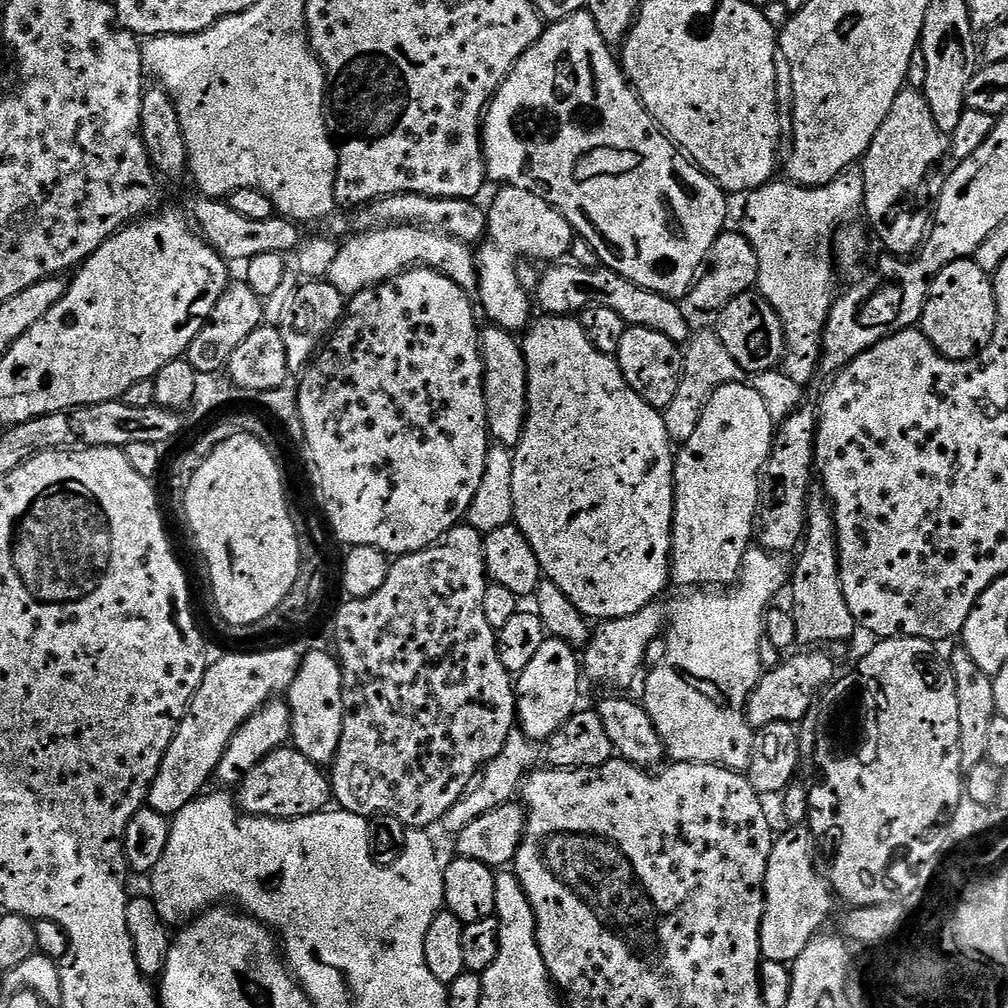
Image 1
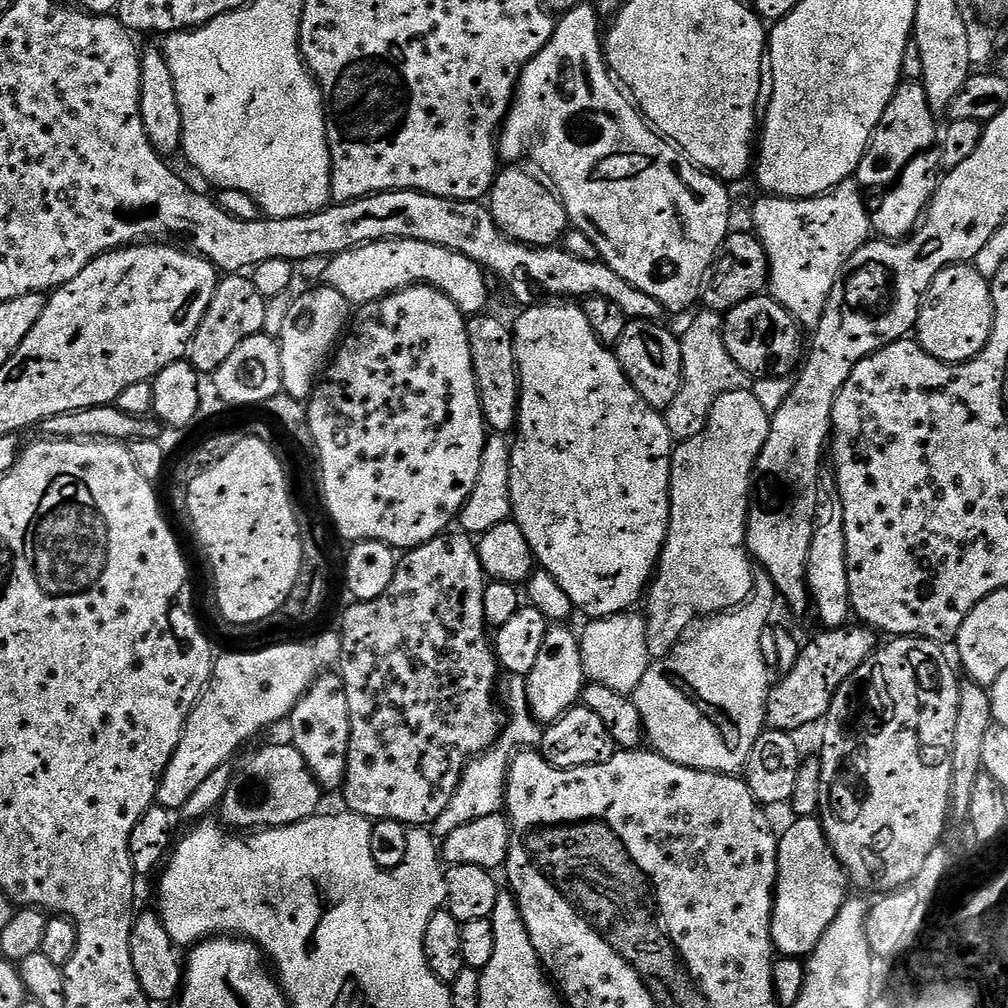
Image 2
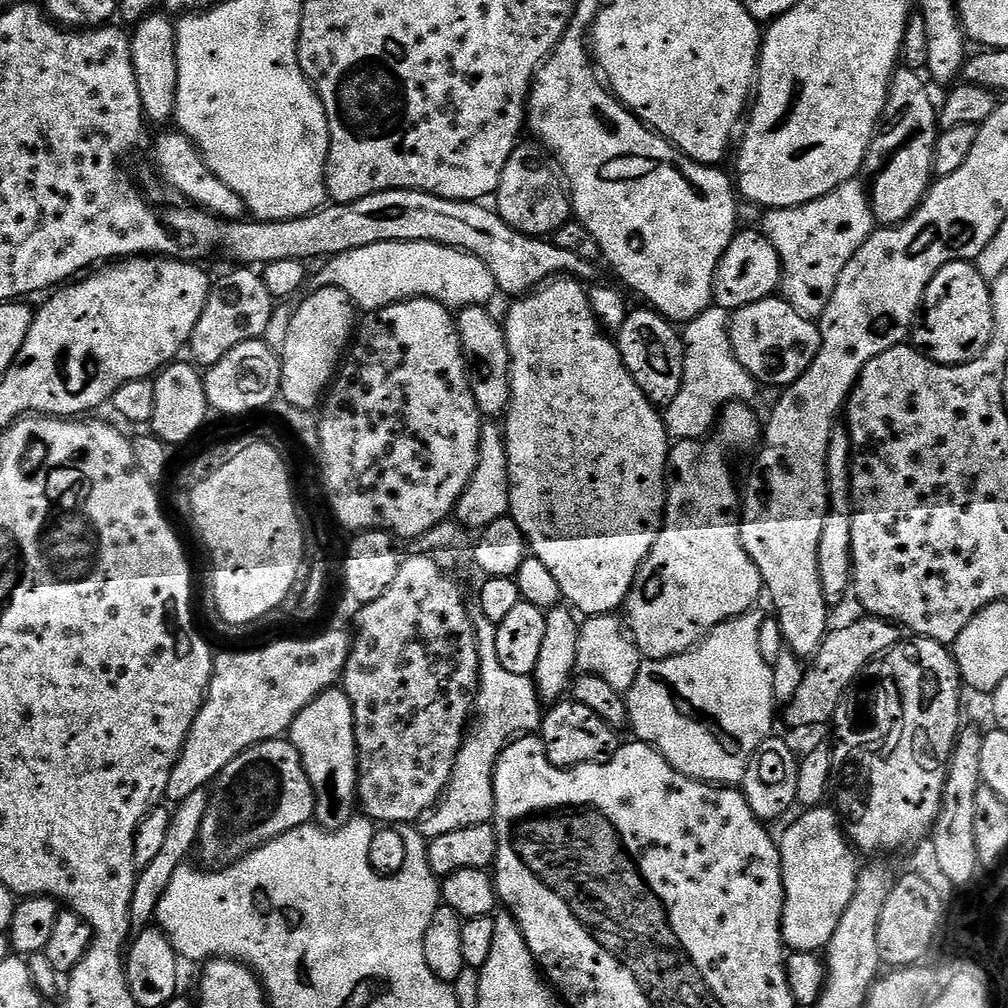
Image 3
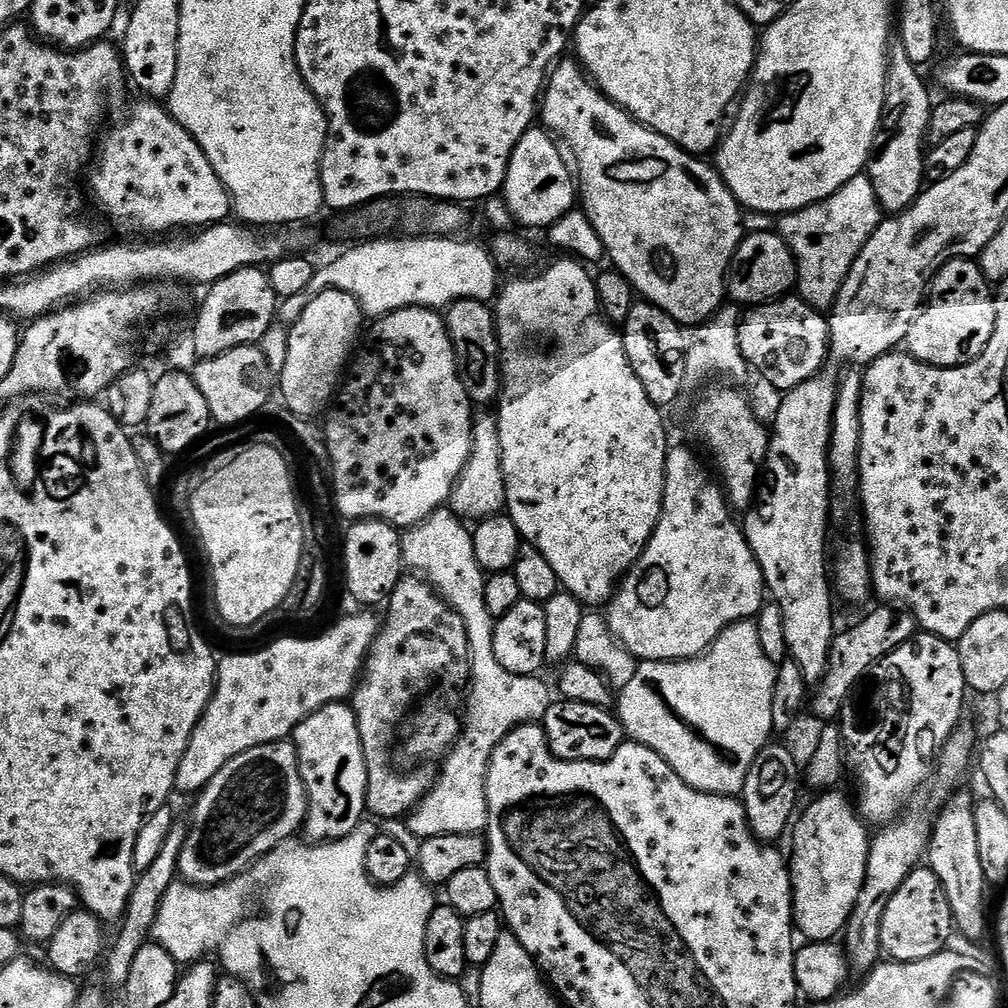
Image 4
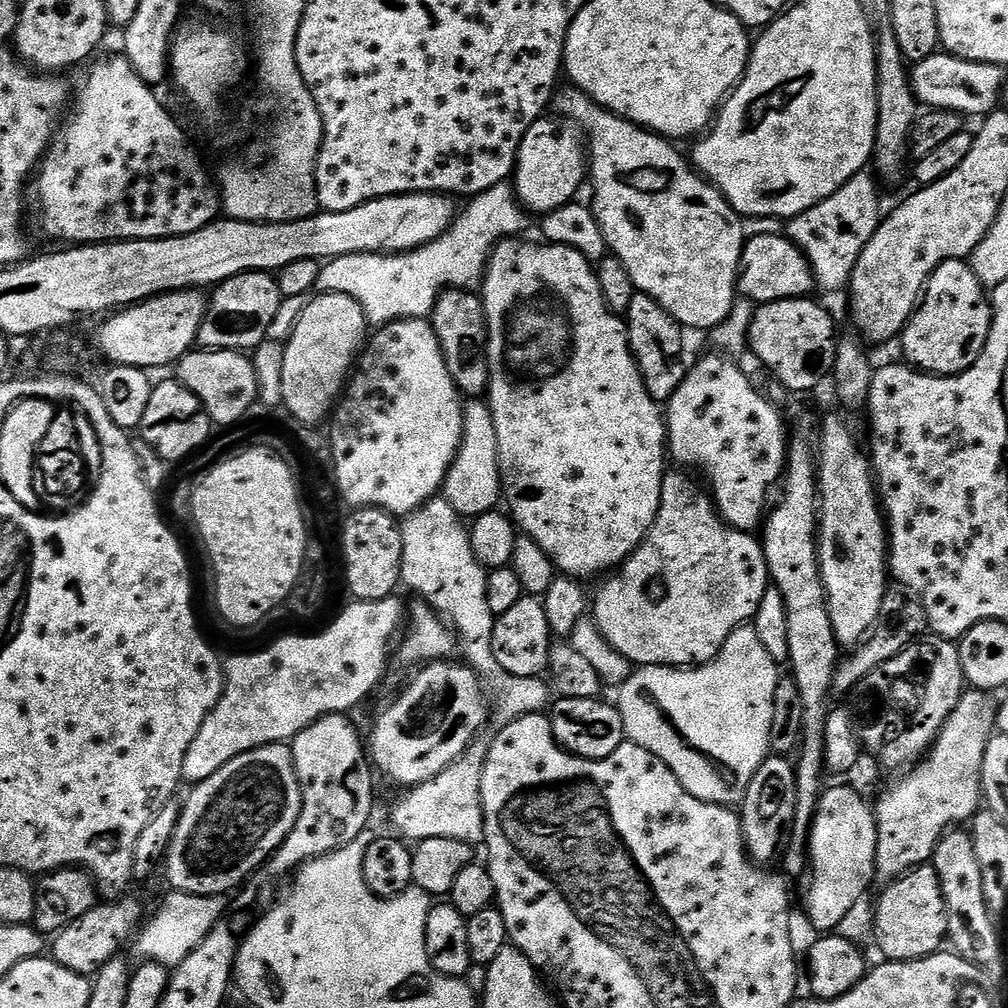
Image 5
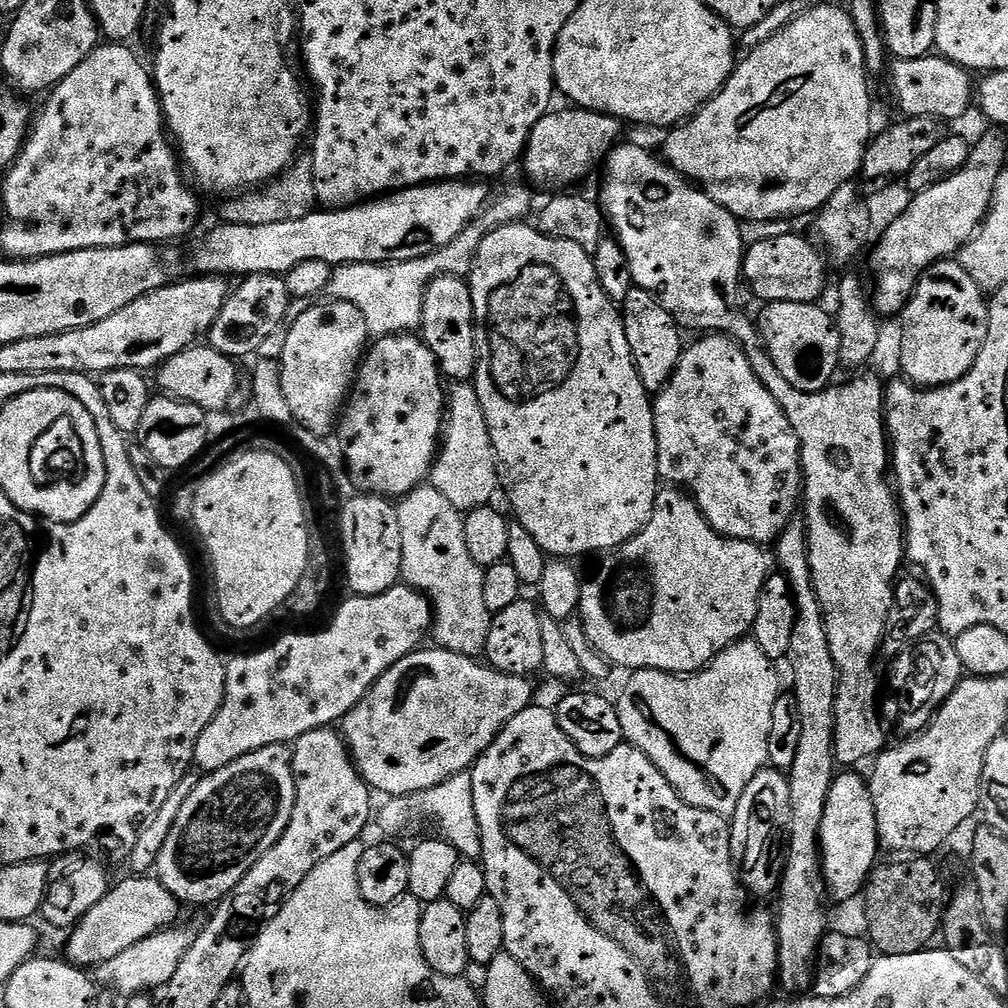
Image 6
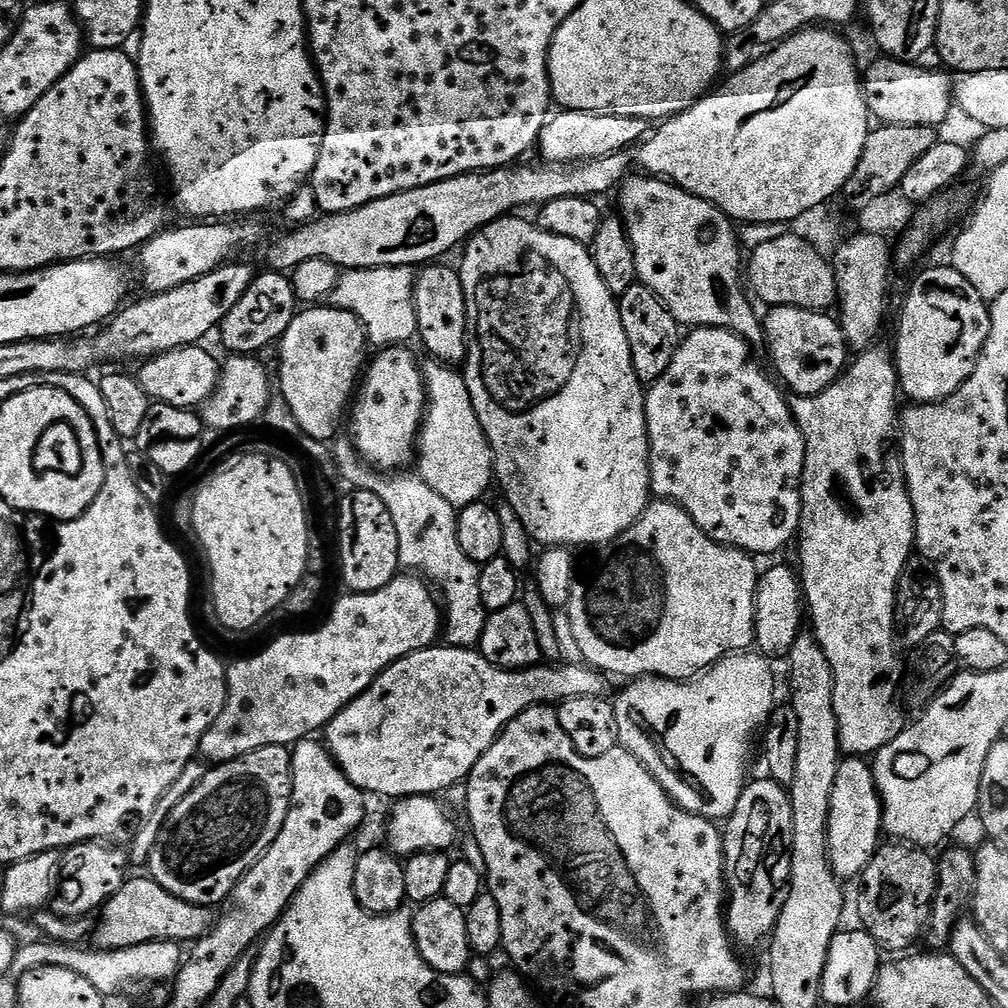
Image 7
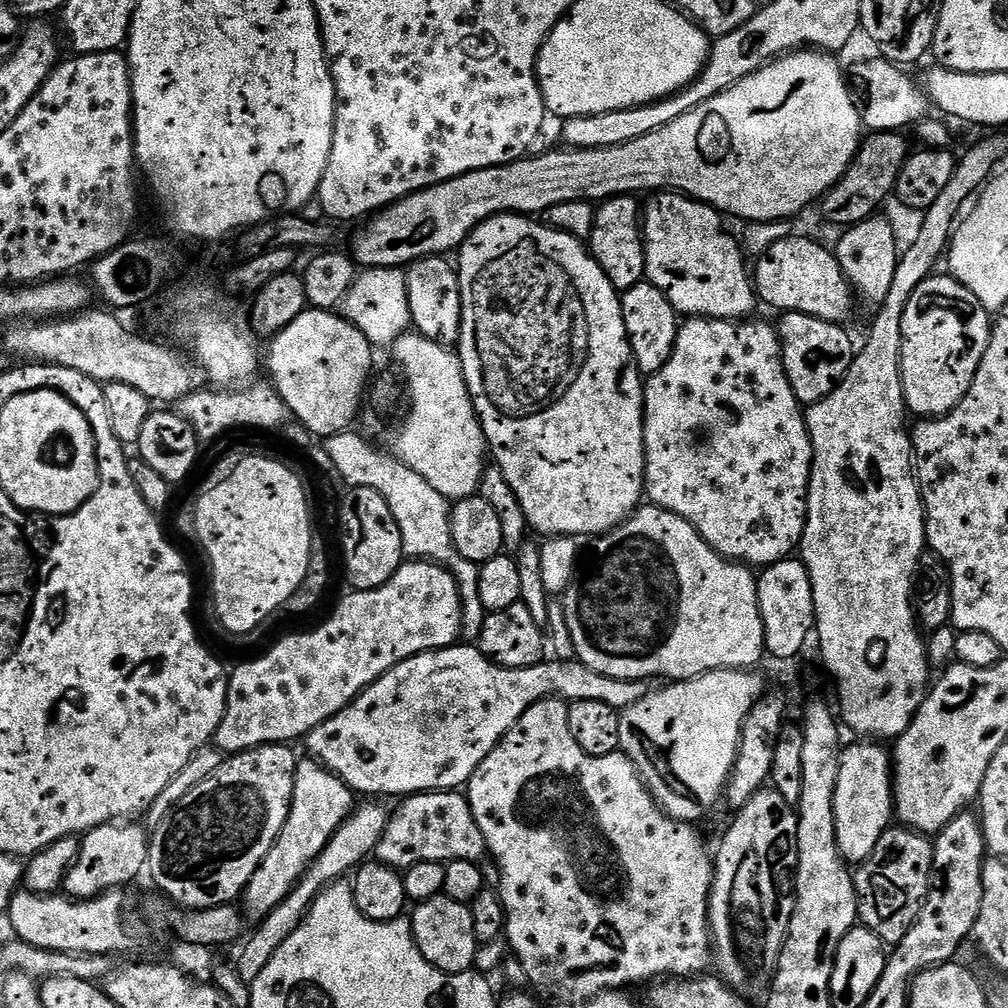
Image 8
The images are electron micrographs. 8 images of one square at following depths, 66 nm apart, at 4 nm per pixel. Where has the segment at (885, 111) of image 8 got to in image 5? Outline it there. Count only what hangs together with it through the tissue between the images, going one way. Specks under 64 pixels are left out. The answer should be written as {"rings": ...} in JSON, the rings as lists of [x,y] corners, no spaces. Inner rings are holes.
{"rings":[[[943,50],[914,64],[910,72],[912,92],[925,109],[941,108],[958,112],[965,117],[987,117],[997,111],[1000,95],[1004,92],[1005,69],[998,64],[964,60]]]}

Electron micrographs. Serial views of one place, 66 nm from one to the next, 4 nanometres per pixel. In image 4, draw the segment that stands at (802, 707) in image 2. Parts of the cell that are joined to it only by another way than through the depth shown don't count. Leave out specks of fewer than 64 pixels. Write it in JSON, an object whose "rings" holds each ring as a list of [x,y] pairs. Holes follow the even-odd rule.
{"rings":[[[884,602],[869,614],[865,620],[857,622],[853,628],[839,633],[832,642],[832,657],[828,659],[828,673],[815,685],[810,696],[810,712],[820,719],[820,722],[832,722],[841,714],[845,700],[849,699],[852,687],[869,675],[873,665],[884,659],[896,647],[908,643],[917,635],[918,625],[916,617],[911,611],[900,606],[893,606]]]}

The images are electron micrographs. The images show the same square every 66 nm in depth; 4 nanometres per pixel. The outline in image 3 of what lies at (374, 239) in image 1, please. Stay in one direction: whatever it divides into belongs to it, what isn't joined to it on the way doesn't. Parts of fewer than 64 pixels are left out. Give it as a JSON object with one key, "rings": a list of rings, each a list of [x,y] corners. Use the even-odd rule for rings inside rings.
{"rings":[[[382,242],[374,246],[362,246],[358,250],[343,252],[331,257],[325,268],[313,271],[306,284],[309,289],[337,288],[345,292],[357,309],[371,314],[380,309],[397,304],[399,300],[415,300],[417,296],[426,296],[440,304],[448,305],[449,309],[459,310],[469,308],[471,304],[481,306],[491,305],[492,295],[497,295],[498,289],[490,270],[476,256],[468,252],[459,252],[456,248],[447,248],[441,244],[430,242]]]}

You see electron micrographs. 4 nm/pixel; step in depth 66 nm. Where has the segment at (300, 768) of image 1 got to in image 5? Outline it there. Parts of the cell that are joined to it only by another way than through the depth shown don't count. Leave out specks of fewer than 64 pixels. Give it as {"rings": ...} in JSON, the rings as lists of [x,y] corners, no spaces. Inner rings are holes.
{"rings":[[[287,743],[267,744],[261,748],[250,750],[238,758],[234,758],[226,766],[222,766],[222,770],[218,770],[218,774],[210,774],[210,778],[206,778],[200,784],[195,785],[191,791],[188,801],[186,799],[183,801],[180,817],[178,818],[178,826],[174,830],[174,838],[168,843],[168,854],[165,856],[162,865],[162,872],[168,875],[168,880],[172,883],[171,887],[177,892],[185,892],[188,896],[223,897],[225,895],[224,892],[230,891],[229,893],[231,893],[233,890],[239,889],[251,877],[252,873],[261,867],[264,861],[284,843],[284,840],[290,834],[290,830],[294,830],[294,822],[298,822],[298,814],[300,813],[300,779],[296,776],[292,749]]]}

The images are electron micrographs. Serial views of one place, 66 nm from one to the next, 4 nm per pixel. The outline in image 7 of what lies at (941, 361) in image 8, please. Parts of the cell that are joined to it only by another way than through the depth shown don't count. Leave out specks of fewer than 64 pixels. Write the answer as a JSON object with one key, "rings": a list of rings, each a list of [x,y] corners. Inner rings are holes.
{"rings":[[[951,266],[928,268],[912,284],[908,297],[904,300],[904,309],[900,312],[900,333],[896,336],[894,359],[896,375],[900,378],[900,392],[908,395],[909,401],[918,404],[933,404],[946,399],[954,390],[962,386],[974,374],[976,359],[984,348],[990,334],[990,304],[983,296],[958,274]]]}

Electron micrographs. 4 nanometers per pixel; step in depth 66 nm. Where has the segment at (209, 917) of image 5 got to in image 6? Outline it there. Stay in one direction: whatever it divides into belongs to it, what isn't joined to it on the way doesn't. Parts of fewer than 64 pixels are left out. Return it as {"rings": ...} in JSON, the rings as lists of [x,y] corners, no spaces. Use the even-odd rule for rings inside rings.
{"rings":[[[180,927],[163,928],[161,932],[150,934],[150,938],[142,938],[138,946],[130,946],[130,950],[118,954],[118,958],[110,958],[110,962],[99,964],[94,970],[95,979],[99,983],[101,980],[106,987],[113,988],[108,989],[113,993],[121,992],[121,997],[124,998],[152,990],[148,988],[163,989],[170,982],[170,978],[174,978],[174,970],[182,966],[182,958],[186,958],[186,950],[190,950],[192,945],[193,929]]]}

